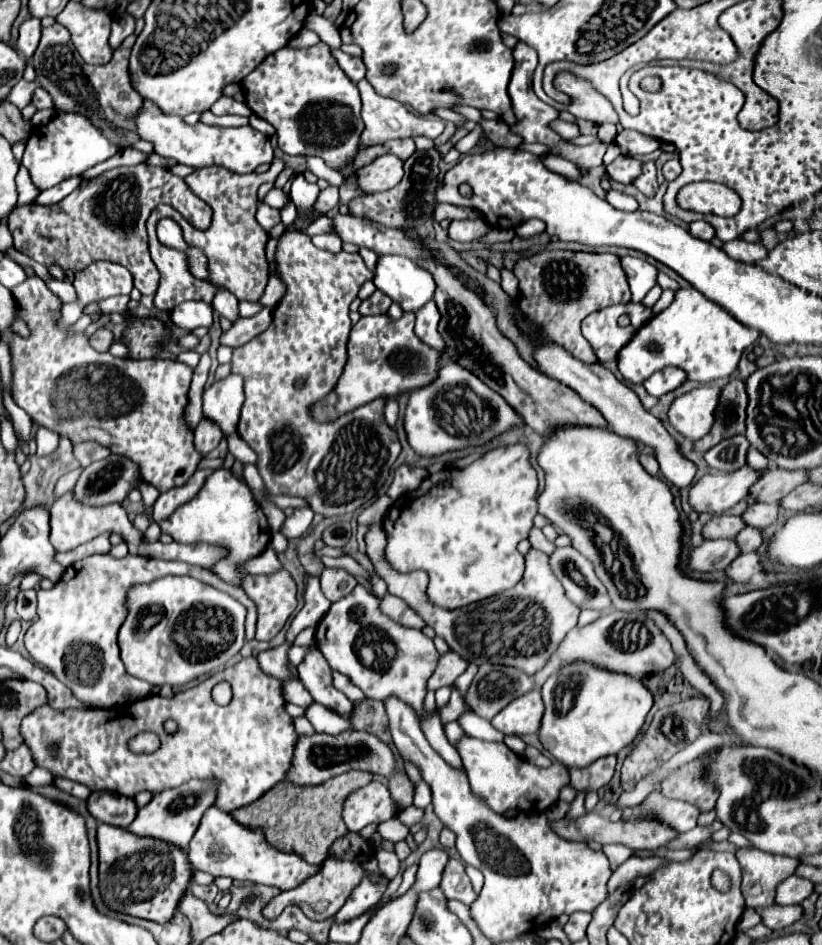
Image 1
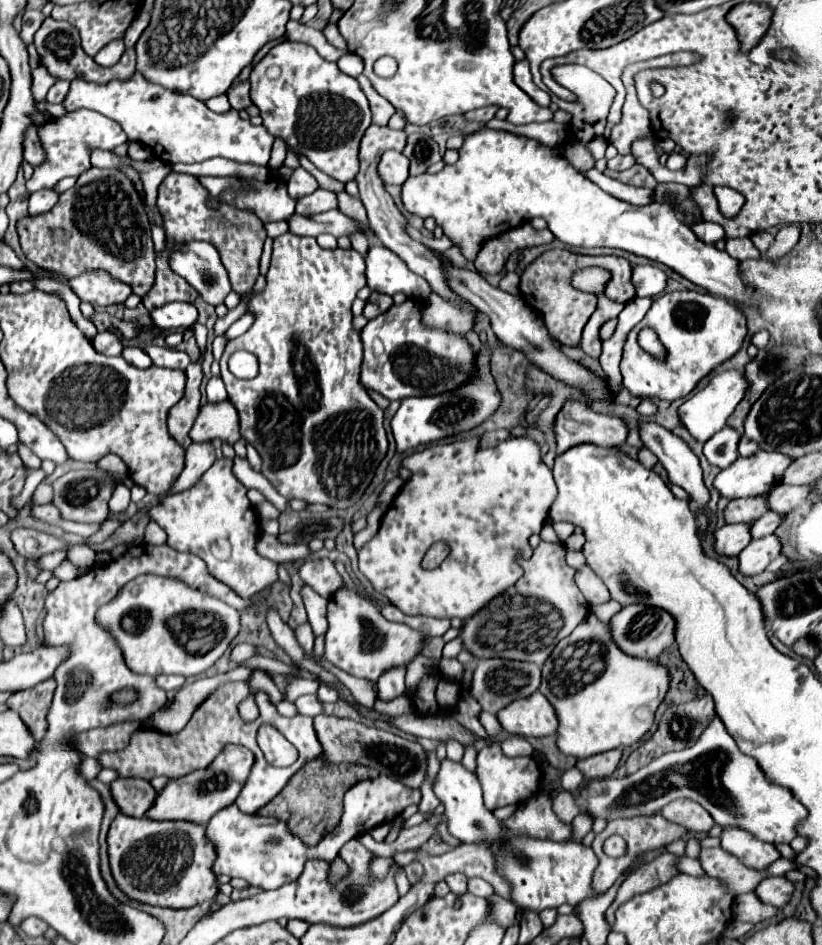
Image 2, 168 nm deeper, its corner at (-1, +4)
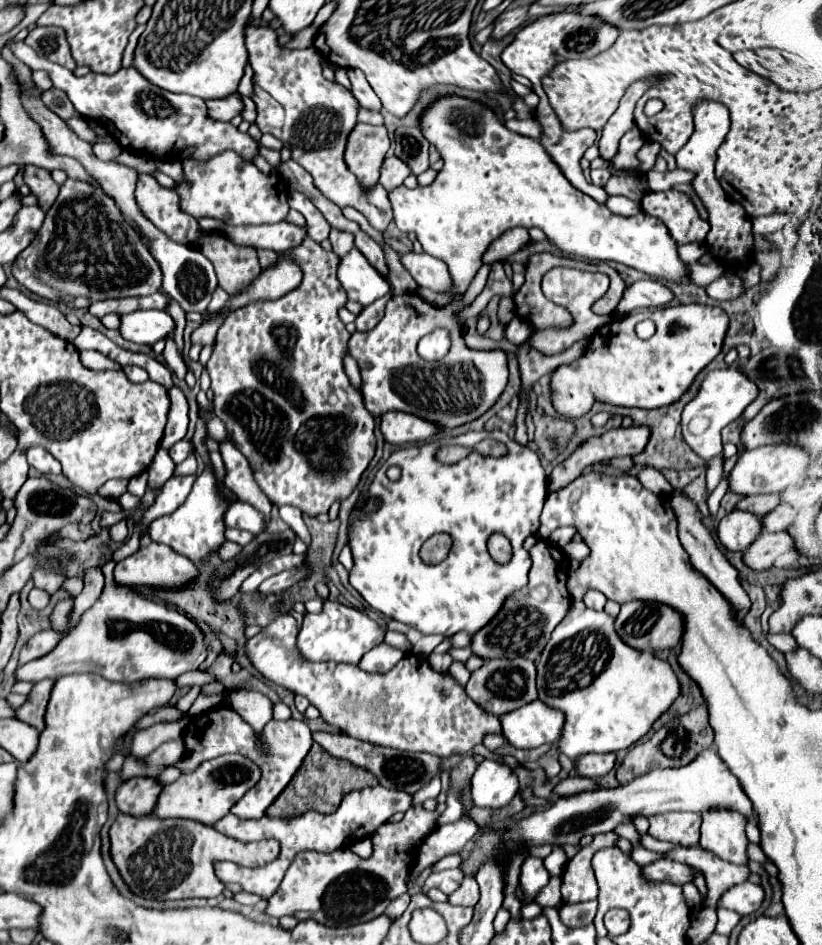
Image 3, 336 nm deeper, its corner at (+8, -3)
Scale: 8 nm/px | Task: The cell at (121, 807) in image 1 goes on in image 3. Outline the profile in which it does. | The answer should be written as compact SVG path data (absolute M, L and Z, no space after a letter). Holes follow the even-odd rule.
M132 777L116 791L118 809L132 817L150 815L156 807L160 791L162 783L156 783L156 777Z

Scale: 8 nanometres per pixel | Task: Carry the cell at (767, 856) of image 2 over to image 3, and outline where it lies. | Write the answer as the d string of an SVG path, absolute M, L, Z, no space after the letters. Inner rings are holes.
M704 811L700 827L700 847L724 861L746 865L746 819L738 811Z

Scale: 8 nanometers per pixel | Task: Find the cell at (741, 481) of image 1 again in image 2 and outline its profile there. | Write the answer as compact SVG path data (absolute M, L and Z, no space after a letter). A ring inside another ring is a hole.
M759 450L757 454L739 458L729 468L721 470L713 480L713 486L723 498L729 500L761 496L781 480L789 464L791 458L785 454Z

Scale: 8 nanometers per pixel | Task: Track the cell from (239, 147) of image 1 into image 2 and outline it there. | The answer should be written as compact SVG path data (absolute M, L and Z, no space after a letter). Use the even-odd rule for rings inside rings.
M139 72L127 82L93 84L85 80L73 80L63 106L67 112L87 108L95 110L111 120L117 120L131 142L139 142L153 150L153 154L169 164L195 164L215 156L229 158L235 162L249 162L267 166L275 136L265 126L253 126L249 120L241 120L237 110L223 114L211 112L205 102L179 92L169 92L157 84L145 80Z

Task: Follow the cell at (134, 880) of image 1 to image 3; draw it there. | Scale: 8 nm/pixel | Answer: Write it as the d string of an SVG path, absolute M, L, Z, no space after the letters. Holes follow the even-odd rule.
M120 813L116 823L110 827L110 841L112 841L112 847L110 847L112 859L114 859L116 867L120 869L128 887L140 897L150 897L150 899L158 899L158 901L218 897L224 891L224 883L220 879L214 879L214 861L230 859L244 867L262 867L262 865L274 861L280 851L276 841L266 839L266 841L256 841L256 843L240 843L240 841L234 841L234 839L218 833L210 825L188 821L188 819L156 819L150 815L132 817L132 815L124 815L124 813Z

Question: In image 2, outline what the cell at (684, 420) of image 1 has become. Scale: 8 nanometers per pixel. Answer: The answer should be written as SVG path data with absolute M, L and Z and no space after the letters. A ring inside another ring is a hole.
M727 370L727 372L715 374L703 390L693 394L689 400L685 400L679 406L681 424L691 432L693 438L697 438L699 442L707 442L715 432L719 432L725 426L727 418L733 414L735 406L741 402L745 390L747 390L747 380L743 378L741 372Z

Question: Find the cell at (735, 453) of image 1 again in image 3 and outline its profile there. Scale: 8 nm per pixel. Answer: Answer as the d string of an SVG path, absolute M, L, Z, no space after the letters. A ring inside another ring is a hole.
M714 457L712 461L708 461L708 469L706 469L706 487L708 496L718 485L720 481L720 475L722 475L722 465L724 465L724 459L722 457Z

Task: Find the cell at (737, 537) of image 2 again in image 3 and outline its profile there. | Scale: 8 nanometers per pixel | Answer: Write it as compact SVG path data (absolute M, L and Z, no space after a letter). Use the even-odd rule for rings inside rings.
M734 509L722 517L718 525L718 539L730 551L744 551L762 531L762 517L750 511Z

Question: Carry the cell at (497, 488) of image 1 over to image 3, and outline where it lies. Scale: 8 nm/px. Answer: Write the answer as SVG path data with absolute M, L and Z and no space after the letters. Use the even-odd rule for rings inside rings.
M472 431L458 437L444 437L424 445L400 447L378 469L372 485L368 487L368 493L360 503L352 507L348 515L348 545L354 557L350 585L366 599L370 607L378 609L388 619L406 623L426 635L440 633L444 637L452 637L458 631L474 635L500 611L504 601L514 591L522 589L528 583L528 571L532 563L522 543L526 537L538 531L544 499L546 499L546 475L538 455L530 447L522 447L520 443L510 439L504 431L480 431L480 433ZM486 437L502 441L508 447L508 455L502 459L494 459L472 451L466 459L462 459L456 465L442 465L434 459L434 453L440 445L474 447ZM390 465L402 467L402 477L398 481L390 481L386 477ZM368 499L380 499L382 503L376 511L364 511L364 503ZM444 531L454 539L446 561L438 565L422 563L418 555L420 545L434 533ZM494 531L504 533L512 543L512 557L508 563L496 563L486 549L486 539Z

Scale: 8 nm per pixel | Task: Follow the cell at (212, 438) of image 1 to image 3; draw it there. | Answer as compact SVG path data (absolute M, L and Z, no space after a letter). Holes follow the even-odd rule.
M188 475L188 477L172 477L164 483L162 487L162 493L158 495L156 503L150 507L150 511L146 511L144 519L140 522L141 535L147 532L150 523L160 517L160 515L168 515L172 511L176 511L176 507L180 507L190 489L192 489L192 483L194 483L194 477Z

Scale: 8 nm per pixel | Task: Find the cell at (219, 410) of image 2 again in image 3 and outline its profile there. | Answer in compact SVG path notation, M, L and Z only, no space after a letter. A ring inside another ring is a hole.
M182 439L180 443L176 443L174 447L172 447L172 451L170 451L170 457L172 457L172 461L178 465L178 463L182 463L188 455L190 455L190 451L192 451L194 447L192 447L192 441L186 441L186 439Z

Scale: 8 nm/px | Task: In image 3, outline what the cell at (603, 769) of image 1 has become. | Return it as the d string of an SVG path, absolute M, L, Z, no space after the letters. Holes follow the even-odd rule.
M588 753L588 755L582 755L580 759L576 759L578 775L590 777L590 779L604 777L614 767L614 761L616 761L616 755L614 753L606 753L606 755Z

